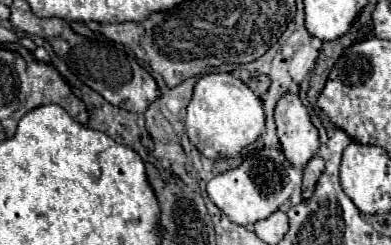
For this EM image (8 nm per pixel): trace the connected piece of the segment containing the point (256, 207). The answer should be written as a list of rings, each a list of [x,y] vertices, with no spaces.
[[[261,148],[253,150],[245,156],[243,164],[215,176],[207,184],[207,194],[213,200],[213,204],[225,212],[225,216],[239,224],[239,226],[251,226],[263,218],[269,218],[277,210],[287,210],[295,204],[299,204],[301,198],[301,170],[295,170],[281,150],[277,148]]]

